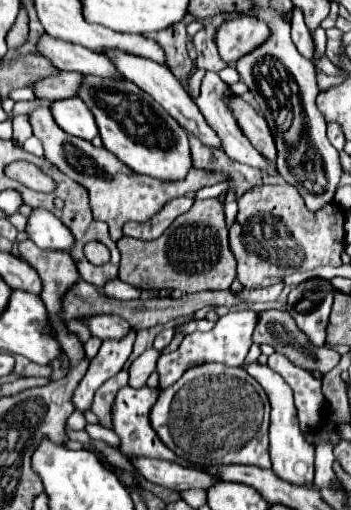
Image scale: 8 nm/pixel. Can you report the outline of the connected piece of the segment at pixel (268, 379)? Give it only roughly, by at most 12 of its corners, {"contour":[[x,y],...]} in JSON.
{"contour":[[246,366],[266,390],[270,458],[278,478],[314,482],[314,446],[298,428],[286,382],[268,366]]}

